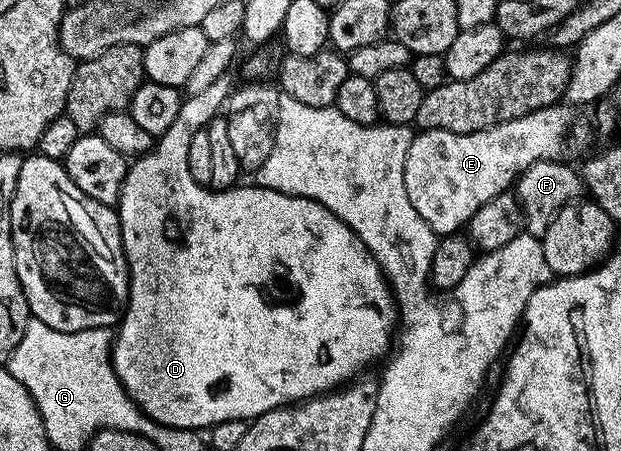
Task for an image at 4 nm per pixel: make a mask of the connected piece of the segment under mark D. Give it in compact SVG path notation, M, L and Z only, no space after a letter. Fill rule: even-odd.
M226 75L215 79L211 87L198 93L190 93L182 100L179 115L175 115L173 128L156 138L155 151L141 155L132 162L131 167L126 168L125 187L115 206L117 217L121 221L125 262L129 268L129 304L126 305L119 322L119 328L116 330L118 333L113 337L113 370L129 398L141 411L155 423L166 425L169 429L208 431L214 425L227 423L231 419L248 423L270 409L279 409L282 405L295 405L299 401L336 390L350 379L356 378L362 371L368 370L365 368L376 357L384 358L390 352L391 342L399 325L399 309L395 304L395 294L386 274L385 277L381 274L382 266L371 255L369 248L357 238L355 231L343 225L338 217L324 209L320 203L295 199L286 193L270 193L256 183L238 184L235 191L207 191L206 186L197 185L195 179L189 177L183 133L181 137L179 130L206 128L209 122L220 114L235 89L235 82L233 83L231 78L232 76Z

